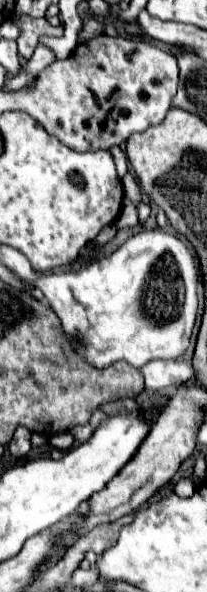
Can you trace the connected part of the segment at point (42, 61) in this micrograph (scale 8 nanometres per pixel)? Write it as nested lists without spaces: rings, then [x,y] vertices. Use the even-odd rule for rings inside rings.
[[[39,44],[33,58],[29,62],[23,64],[23,70],[29,70],[33,74],[41,74],[49,64],[55,62],[57,58],[53,54],[53,50],[45,48],[45,44]]]

